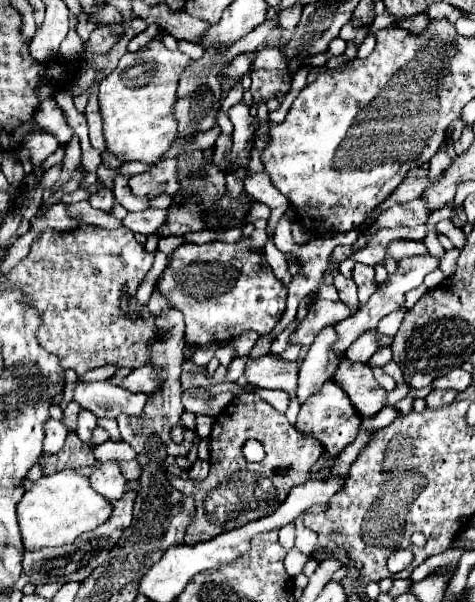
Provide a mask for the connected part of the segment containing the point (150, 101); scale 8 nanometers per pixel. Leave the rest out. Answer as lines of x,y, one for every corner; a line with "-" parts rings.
153,38
139,52
127,52
119,66
99,86
99,110
107,148
121,160
139,160
155,164
177,138
177,80
191,64
183,52
167,50
159,38

